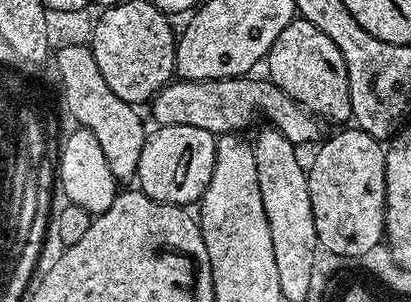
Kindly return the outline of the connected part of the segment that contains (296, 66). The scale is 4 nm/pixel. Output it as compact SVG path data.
M294 18L284 29L284 33L276 37L276 45L272 45L272 49L266 54L264 67L270 70L268 72L270 82L284 89L284 93L288 93L292 101L299 103L305 111L317 115L319 120L331 119L332 122L338 123L334 125L342 125L351 118L352 102L349 101L348 69L345 68L344 57L341 56L340 49L332 43L331 38L306 19Z

